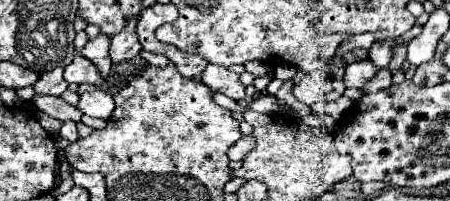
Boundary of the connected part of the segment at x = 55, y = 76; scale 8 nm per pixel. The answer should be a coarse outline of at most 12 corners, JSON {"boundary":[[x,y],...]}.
{"boundary":[[63,69],[41,75],[33,87],[39,95],[59,97],[67,91]]}

